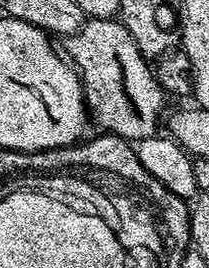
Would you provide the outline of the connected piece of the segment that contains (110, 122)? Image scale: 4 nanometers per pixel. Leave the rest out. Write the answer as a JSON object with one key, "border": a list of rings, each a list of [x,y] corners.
{"border":[[[109,17],[84,20],[78,31],[66,34],[65,41],[66,56],[83,82],[83,101],[87,104],[90,120],[94,124],[96,121],[100,130],[132,143],[156,136],[158,129],[155,128],[161,125],[164,116],[165,92],[155,77],[154,68],[138,50],[122,22]]]}

